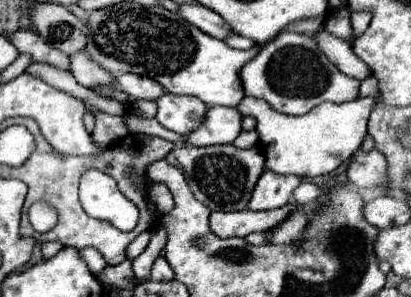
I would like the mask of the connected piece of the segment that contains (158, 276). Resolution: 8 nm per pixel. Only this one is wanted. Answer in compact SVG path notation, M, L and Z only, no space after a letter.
M158 257L158 261L152 263L152 277L154 281L166 281L166 279L172 279L172 273L170 273L170 265L166 263L164 257Z

